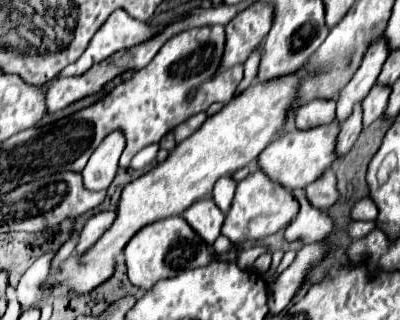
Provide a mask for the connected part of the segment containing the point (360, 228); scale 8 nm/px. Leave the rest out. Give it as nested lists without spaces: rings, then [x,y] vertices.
[[[376,220],[354,221],[352,224],[350,224],[350,237],[363,238],[376,228]]]

